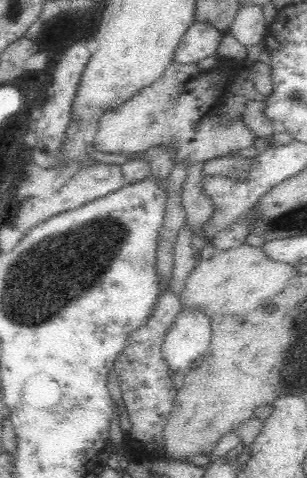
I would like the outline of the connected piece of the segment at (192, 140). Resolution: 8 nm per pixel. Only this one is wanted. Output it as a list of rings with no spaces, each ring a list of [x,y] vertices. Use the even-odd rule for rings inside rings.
[[[217,57],[214,66],[207,71],[198,71],[197,63],[180,64],[171,61],[166,72],[154,84],[136,92],[132,98],[118,104],[116,109],[108,110],[99,120],[94,140],[95,148],[108,154],[126,154],[126,156],[131,156],[130,160],[148,161],[145,158],[145,152],[152,147],[164,145],[172,149],[170,159],[174,161],[174,166],[178,163],[186,163],[189,167],[194,163],[206,162],[228,152],[253,146],[258,136],[245,124],[241,116],[225,118],[228,115],[224,113],[225,102],[233,95],[231,84],[244,70],[244,62]]]

